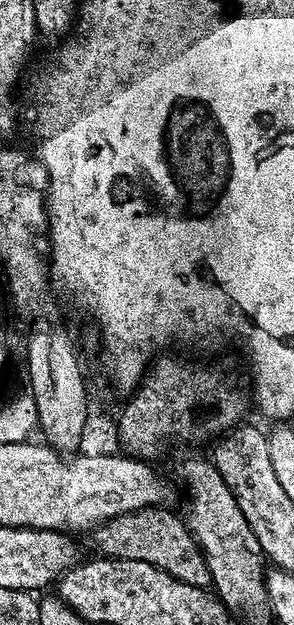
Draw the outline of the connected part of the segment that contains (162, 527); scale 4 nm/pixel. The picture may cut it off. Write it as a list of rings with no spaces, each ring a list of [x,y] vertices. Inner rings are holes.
[[[157,506],[155,508],[143,508],[130,514],[122,514],[113,520],[106,520],[95,529],[97,553],[108,558],[117,560],[137,560],[138,562],[150,562],[158,570],[170,574],[175,580],[186,582],[195,588],[207,589],[212,583],[212,575],[206,566],[206,558],[198,546],[198,542],[192,536],[192,531],[188,528],[183,519],[180,520],[172,512],[167,512],[167,507]]]

